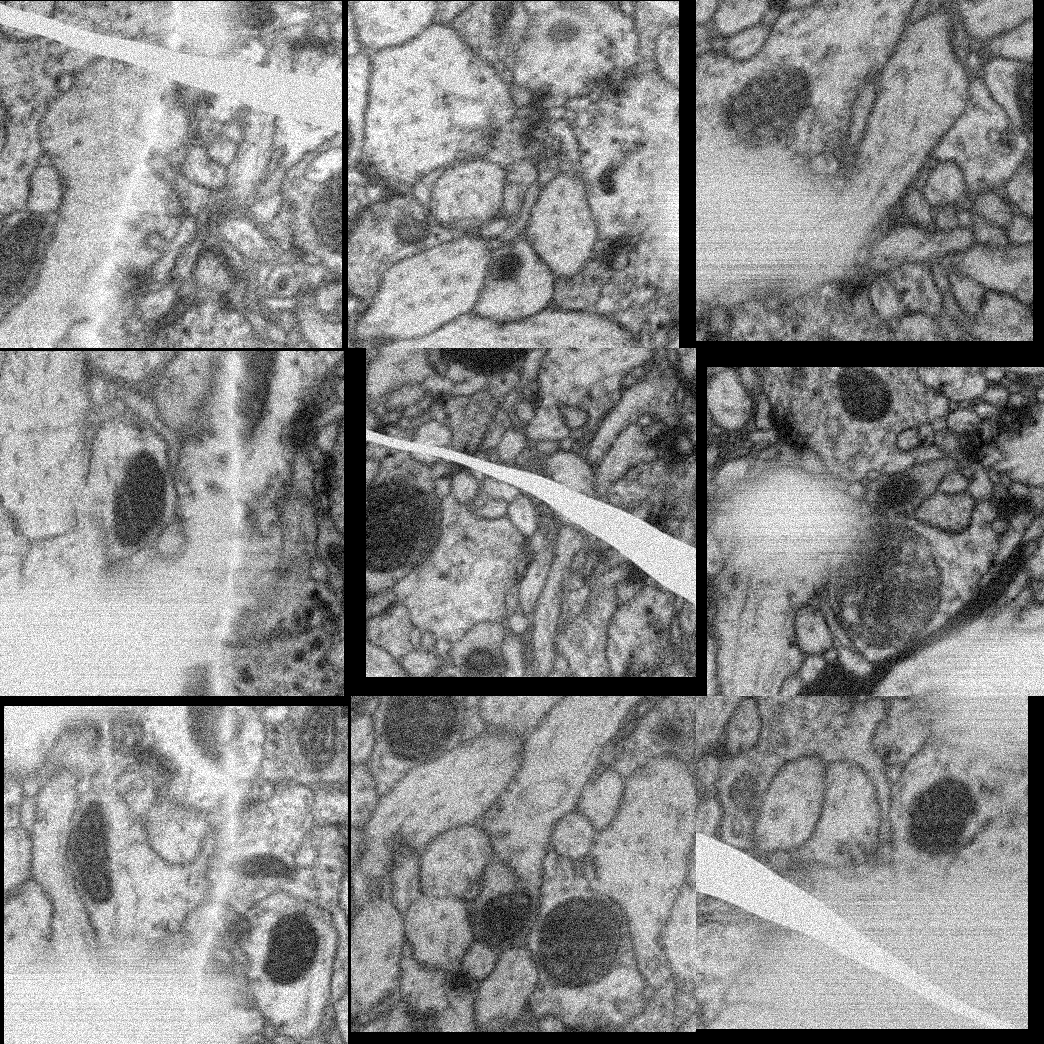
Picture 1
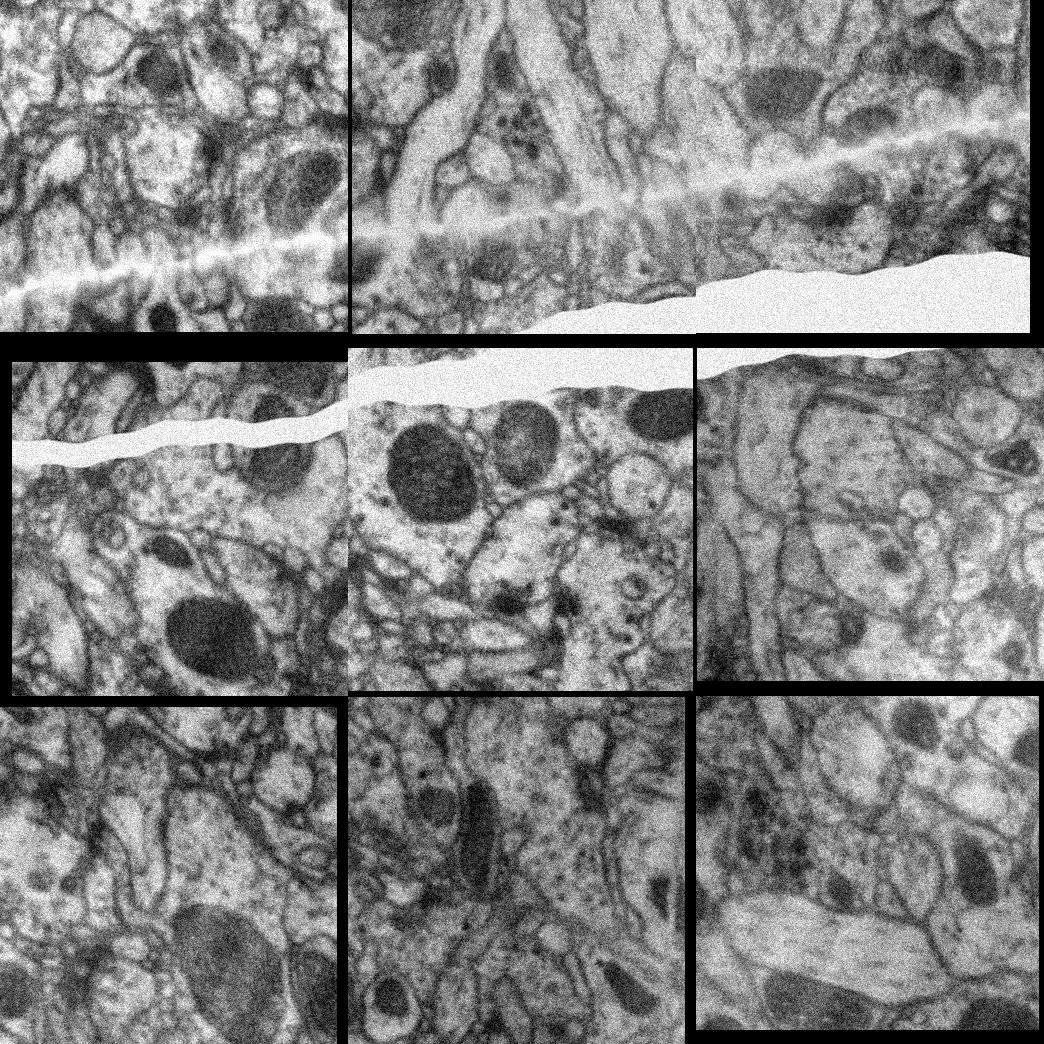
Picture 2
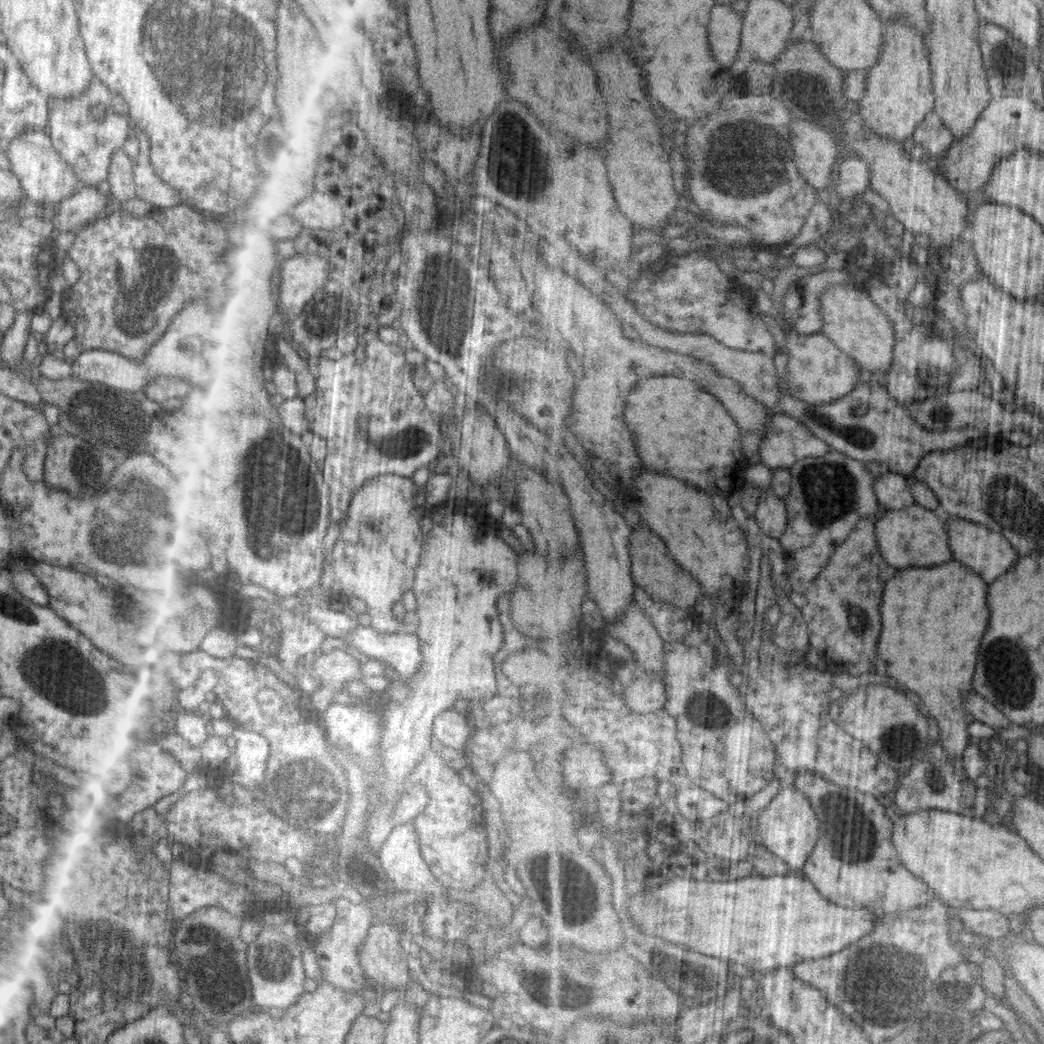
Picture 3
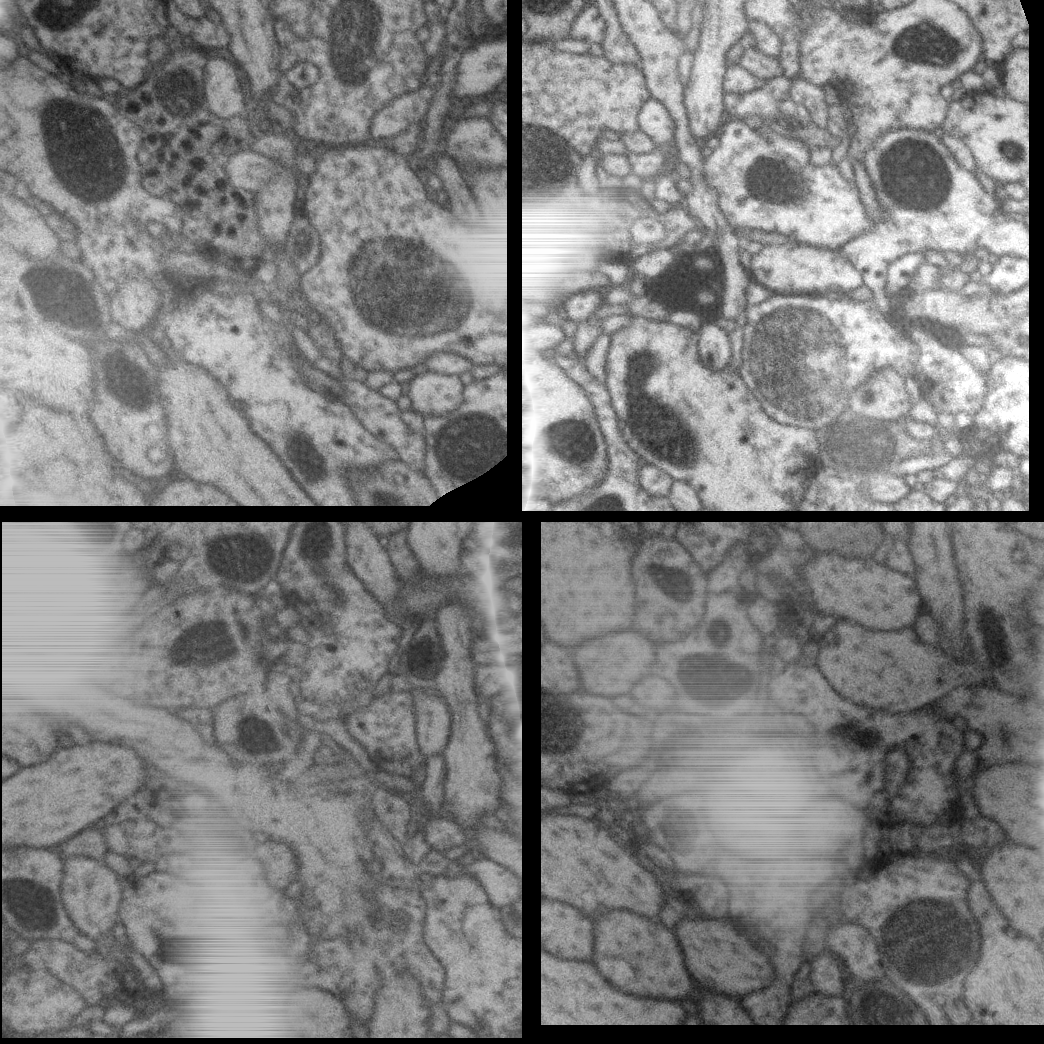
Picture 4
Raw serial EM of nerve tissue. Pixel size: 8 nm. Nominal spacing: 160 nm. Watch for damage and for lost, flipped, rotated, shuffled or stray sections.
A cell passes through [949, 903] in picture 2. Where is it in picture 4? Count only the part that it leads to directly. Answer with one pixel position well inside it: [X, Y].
[22, 883]

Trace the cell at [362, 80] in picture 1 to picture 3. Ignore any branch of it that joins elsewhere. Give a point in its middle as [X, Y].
[1032, 663]

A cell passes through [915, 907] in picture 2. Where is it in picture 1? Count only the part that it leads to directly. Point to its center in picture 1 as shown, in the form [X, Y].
[559, 229]

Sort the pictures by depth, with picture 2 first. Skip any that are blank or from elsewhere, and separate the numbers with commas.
2, 3, 4, 1

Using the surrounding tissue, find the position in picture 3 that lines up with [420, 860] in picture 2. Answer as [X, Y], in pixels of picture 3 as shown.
[296, 841]

